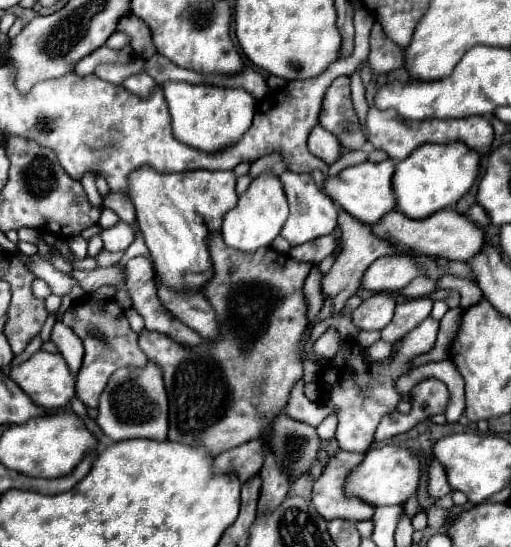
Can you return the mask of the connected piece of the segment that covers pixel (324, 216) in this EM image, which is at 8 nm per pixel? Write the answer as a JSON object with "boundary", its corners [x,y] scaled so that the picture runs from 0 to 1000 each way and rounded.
{"boundary":[[[562,313],[550,320],[550,335],[566,367],[566,400],[550,419],[550,433],[558,433],[569,448],[585,448],[632,430],[648,430],[659,415],[659,378],[648,364],[616,338],[605,316],[573,316]]]}

